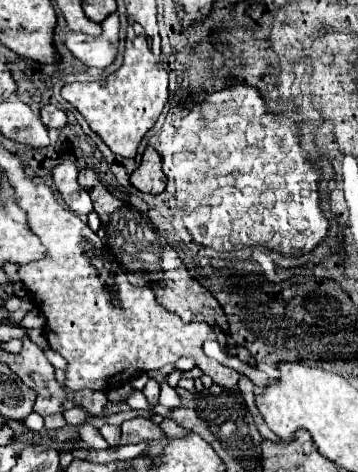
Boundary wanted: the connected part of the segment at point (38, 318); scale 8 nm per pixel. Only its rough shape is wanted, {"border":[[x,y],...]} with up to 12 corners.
{"border":[[38,309],[30,311],[22,327],[40,329],[46,325],[44,315]]}

